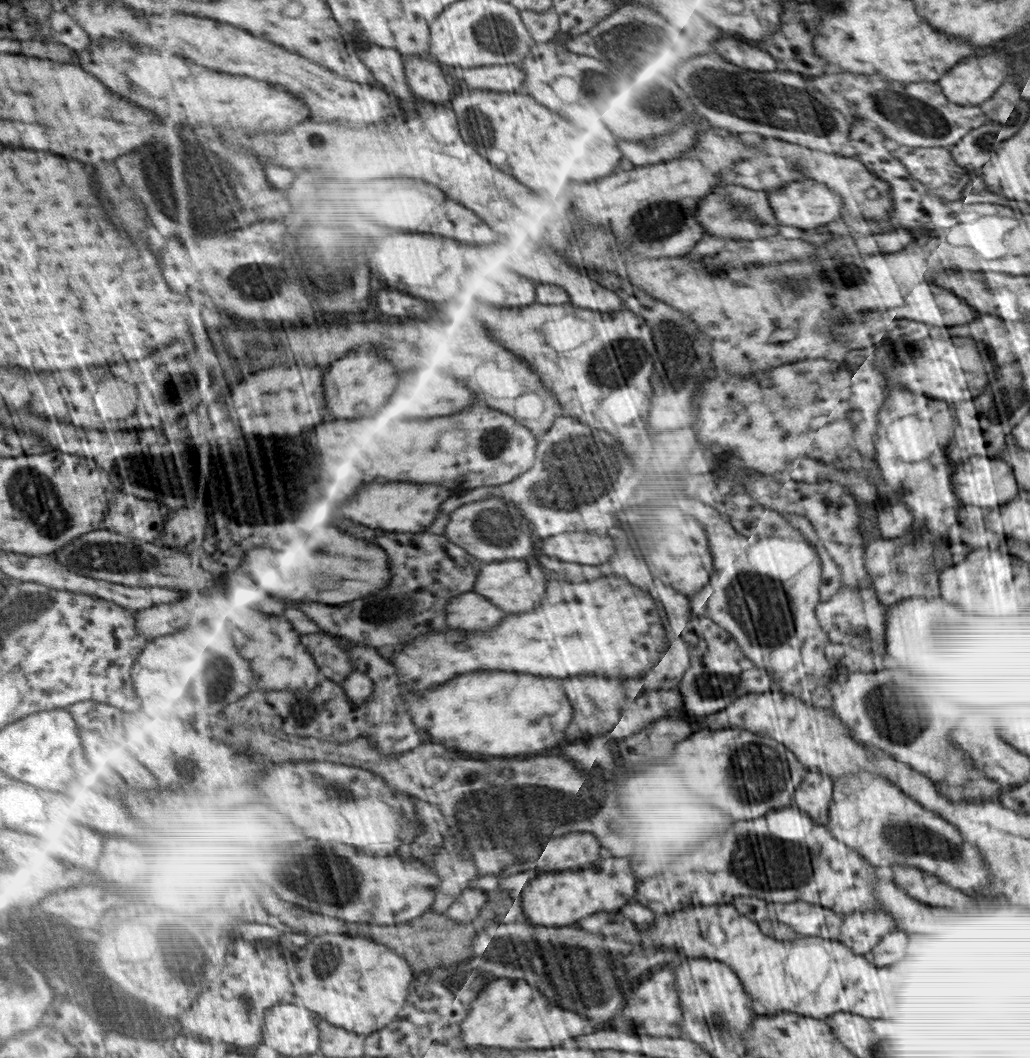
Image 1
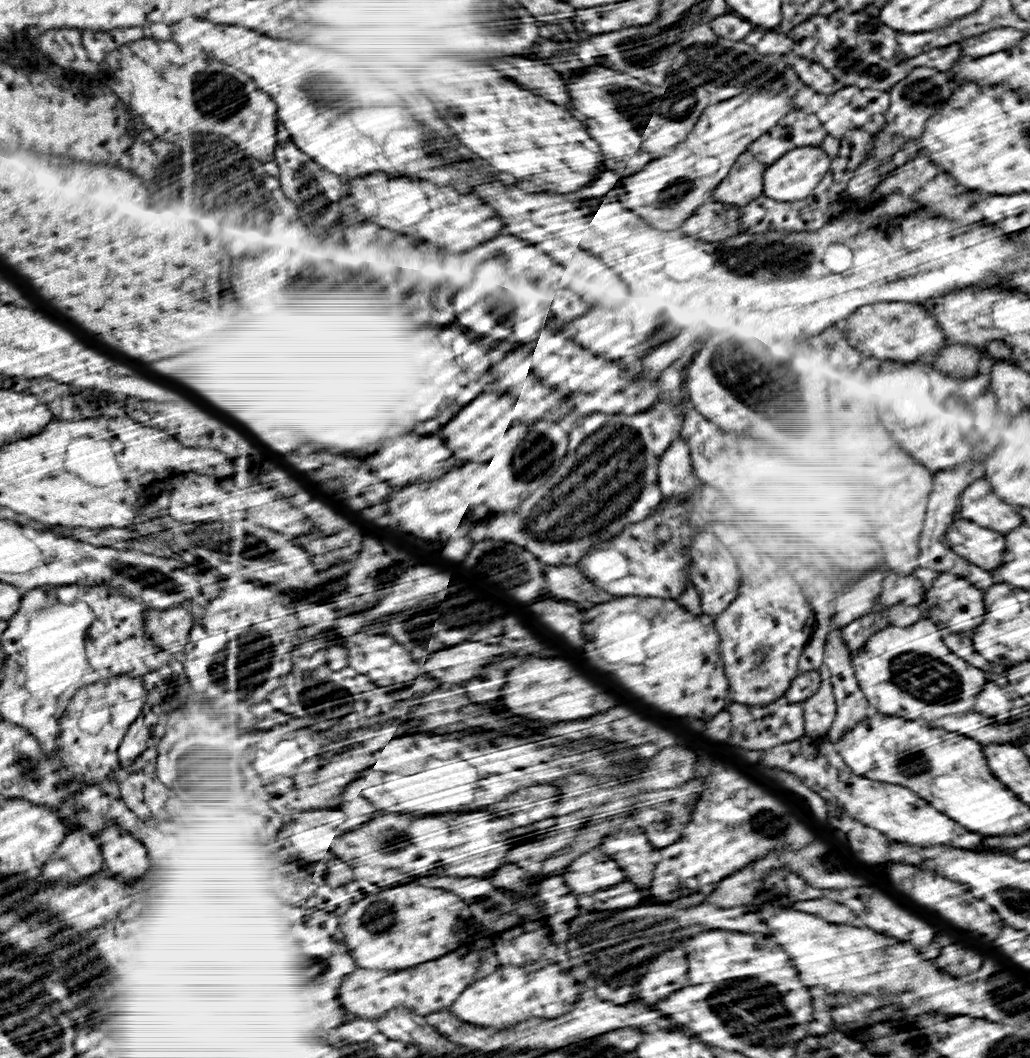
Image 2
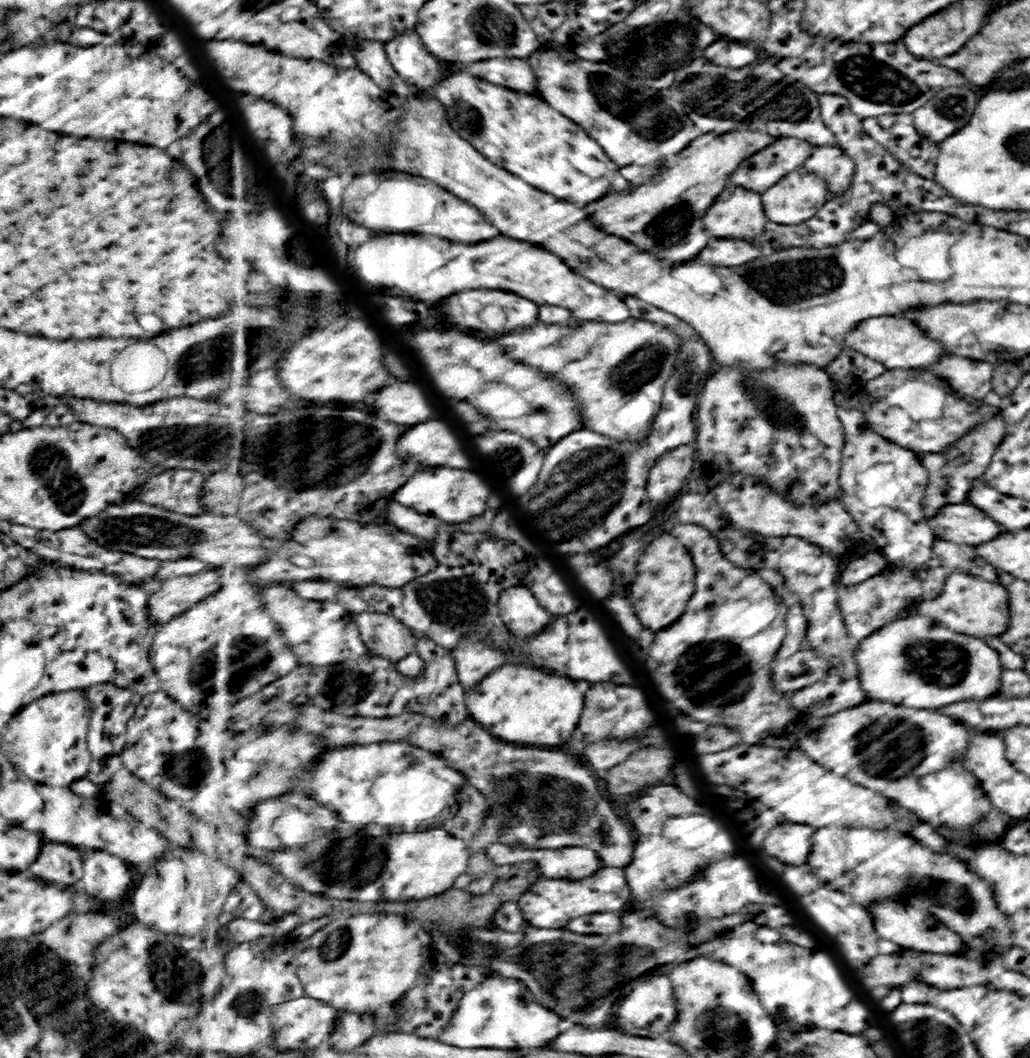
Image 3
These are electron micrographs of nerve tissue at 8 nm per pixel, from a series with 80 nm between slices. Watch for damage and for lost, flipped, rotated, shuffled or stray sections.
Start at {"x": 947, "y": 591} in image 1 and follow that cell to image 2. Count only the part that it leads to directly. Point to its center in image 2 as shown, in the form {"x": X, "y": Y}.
{"x": 950, "y": 601}

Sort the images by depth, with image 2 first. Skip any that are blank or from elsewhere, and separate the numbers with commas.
2, 3, 1

